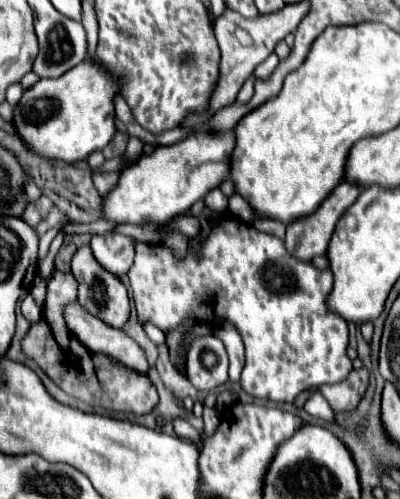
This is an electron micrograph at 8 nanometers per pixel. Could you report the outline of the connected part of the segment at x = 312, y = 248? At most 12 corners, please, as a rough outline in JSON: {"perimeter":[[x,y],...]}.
{"perimeter":[[341,182],[323,204],[287,226],[285,246],[301,262],[327,252],[339,216],[361,188]]}

